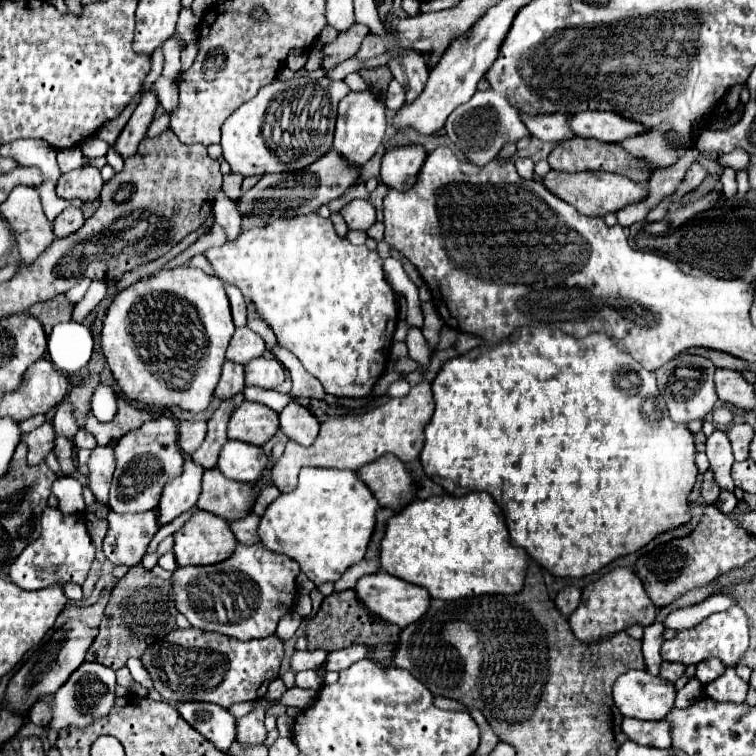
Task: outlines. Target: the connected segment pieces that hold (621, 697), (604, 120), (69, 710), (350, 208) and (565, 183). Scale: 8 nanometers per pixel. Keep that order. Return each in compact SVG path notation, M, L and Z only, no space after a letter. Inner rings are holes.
M627 671L615 681L613 699L625 717L657 721L657 719L665 719L665 715L673 709L675 695L677 695L677 691L673 693L673 687L675 685L671 681L667 681L663 677L655 677L647 671Z
M585 111L571 117L571 129L577 137L593 137L603 143L621 143L623 139L647 133L649 127L619 117L611 111Z
M83 663L75 673L71 673L71 677L67 679L67 683L55 693L51 709L53 709L53 719L49 723L49 729L63 729L63 727L85 727L91 725L91 721L103 717L109 709L111 703L115 701L115 671L107 669L105 665L99 663Z
M365 199L351 201L349 205L345 205L341 209L341 215L343 215L347 227L357 229L357 231L367 231L375 223L375 209Z
M549 171L541 183L559 199L563 199L565 203L573 205L581 215L599 215L605 217L607 213L617 213L619 209L623 209L625 205L639 201L643 197L647 197L647 191L643 185L627 179L627 177L619 177L615 173L605 173L605 171L583 171L583 173L559 173L559 171Z

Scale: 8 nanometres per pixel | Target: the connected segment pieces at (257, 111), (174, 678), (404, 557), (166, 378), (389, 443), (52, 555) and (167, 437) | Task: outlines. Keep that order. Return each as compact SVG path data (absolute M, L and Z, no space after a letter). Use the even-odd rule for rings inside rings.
M297 77L295 81L273 81L259 89L255 99L245 101L221 127L221 147L223 159L231 165L233 173L247 175L265 175L265 173L283 173L283 171L299 171L313 161L321 159L329 153L333 131L335 131L335 117L339 101L349 93L349 87L343 81L333 79L311 79L311 77Z
M195 627L175 629L163 641L151 645L141 657L147 667L153 687L167 703L209 701L221 707L231 707L239 701L259 701L267 693L267 685L277 679L283 659L283 643L271 635L255 641L235 641L221 633L209 633Z
M473 491L461 497L437 495L413 501L395 513L385 527L381 539L381 569L407 583L425 587L433 599L463 599L479 593L517 593L525 581L527 553L509 543L505 517L489 493Z
M175 267L117 293L103 321L101 349L127 399L201 413L213 399L233 331L223 281L201 269Z
M427 381L417 383L411 387L409 395L401 399L389 399L389 403L363 413L363 415L343 415L343 417L329 417L319 431L319 437L311 447L299 447L297 443L287 443L285 453L271 469L273 481L281 493L293 491L297 487L297 475L303 467L333 467L333 469L351 469L357 471L359 467L375 461L377 457L391 453L399 457L403 463L411 463L419 457L423 443L425 443L425 425L431 421L435 409L433 391Z
M45 507L41 515L41 537L33 541L27 549L23 549L23 553L11 565L9 577L15 585L23 587L25 591L37 591L65 583L83 585L93 559L95 559L95 545L85 525L85 513L65 515L59 509Z
M161 417L161 419L151 419L143 423L139 429L129 431L125 437L121 437L115 445L115 457L117 457L117 469L115 477L111 483L111 493L109 493L109 507L115 513L143 513L149 509L155 509L159 505L163 487L177 475L183 473L183 455L179 451L177 443L177 423L171 417Z

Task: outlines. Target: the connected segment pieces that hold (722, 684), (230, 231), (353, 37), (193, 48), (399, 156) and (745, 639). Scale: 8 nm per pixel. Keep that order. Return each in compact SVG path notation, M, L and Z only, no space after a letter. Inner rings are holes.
M729 667L723 677L705 685L707 697L711 697L713 701L725 701L725 703L743 703L747 697L747 689L749 685L737 677L733 667Z
M219 189L219 193L215 195L213 213L215 213L215 223L225 231L227 241L235 241L241 233L241 217L239 213L235 213L235 203L225 197L223 189Z
M355 23L349 31L339 33L339 37L327 45L323 45L323 67L325 69L333 69L339 63L343 63L349 57L355 57L355 53L361 47L361 41L365 39L365 33L369 29L365 25Z
M191 41L183 51L181 51L181 63L183 63L183 71L187 71L191 67L191 63L195 61L195 55L199 51L199 41Z
M421 145L395 147L383 155L381 181L389 189L411 189L417 183L417 175L425 163L427 153Z
M729 607L727 611L715 613L707 617L703 623L699 623L695 629L689 631L679 631L675 639L665 641L661 655L665 661L677 661L683 665L697 665L707 657L719 657L725 665L735 665L739 657L747 651L749 645L749 627L747 627L747 617L743 609L739 607Z

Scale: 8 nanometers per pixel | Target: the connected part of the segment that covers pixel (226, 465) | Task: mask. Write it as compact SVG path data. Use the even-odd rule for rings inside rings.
M227 441L225 449L219 455L217 469L229 479L253 485L261 479L267 463L269 457L263 453L261 447L241 441Z

